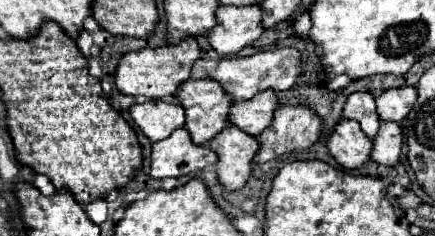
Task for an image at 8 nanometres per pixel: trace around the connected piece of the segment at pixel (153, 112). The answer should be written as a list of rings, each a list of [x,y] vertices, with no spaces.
[[[146,100],[130,106],[134,124],[152,140],[168,138],[176,128],[184,128],[184,110],[178,104]]]

